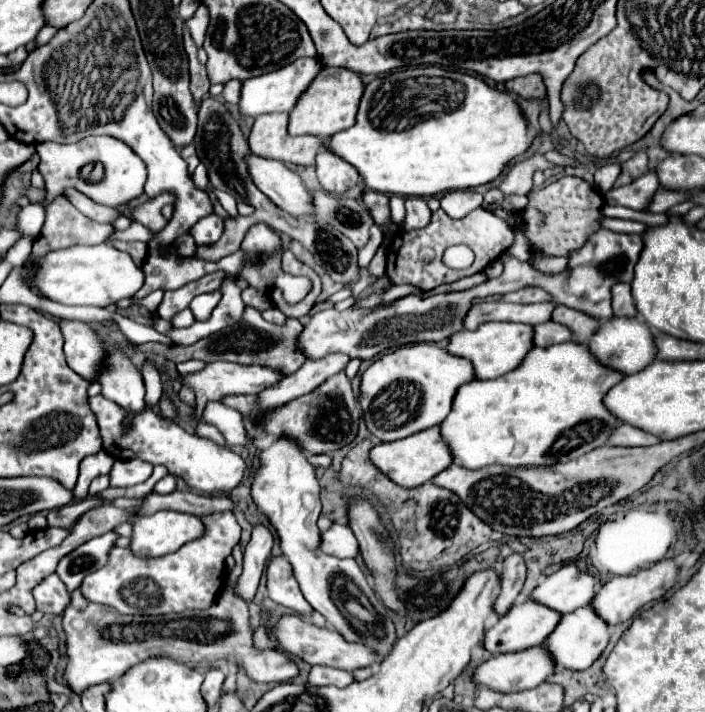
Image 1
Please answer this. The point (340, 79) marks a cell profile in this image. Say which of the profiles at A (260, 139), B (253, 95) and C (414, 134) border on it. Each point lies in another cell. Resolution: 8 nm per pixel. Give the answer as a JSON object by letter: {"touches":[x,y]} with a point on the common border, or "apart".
{"A":{"touches":[300,135]},"B":{"touches":[305,89]},"C":{"touches":[354,119]}}

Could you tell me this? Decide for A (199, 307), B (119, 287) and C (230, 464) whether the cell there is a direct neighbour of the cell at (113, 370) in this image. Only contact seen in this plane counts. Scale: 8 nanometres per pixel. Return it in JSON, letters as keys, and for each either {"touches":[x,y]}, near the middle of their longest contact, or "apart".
{"A":"apart","B":"apart","C":{"touches":[115,404]}}

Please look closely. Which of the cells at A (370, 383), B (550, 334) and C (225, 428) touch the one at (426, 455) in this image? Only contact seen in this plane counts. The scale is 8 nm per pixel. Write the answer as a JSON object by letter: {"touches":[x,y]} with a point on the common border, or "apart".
{"A":{"touches":[407,436]},"B":"apart","C":"apart"}

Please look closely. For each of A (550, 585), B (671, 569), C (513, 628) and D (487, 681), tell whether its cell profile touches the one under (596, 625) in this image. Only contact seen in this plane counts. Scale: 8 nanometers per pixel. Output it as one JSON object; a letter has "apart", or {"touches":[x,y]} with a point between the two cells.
{"A":{"touches":[575,610]},"B":{"touches":[598,616]},"C":{"touches":[552,629]},"D":{"touches":[549,655]}}

